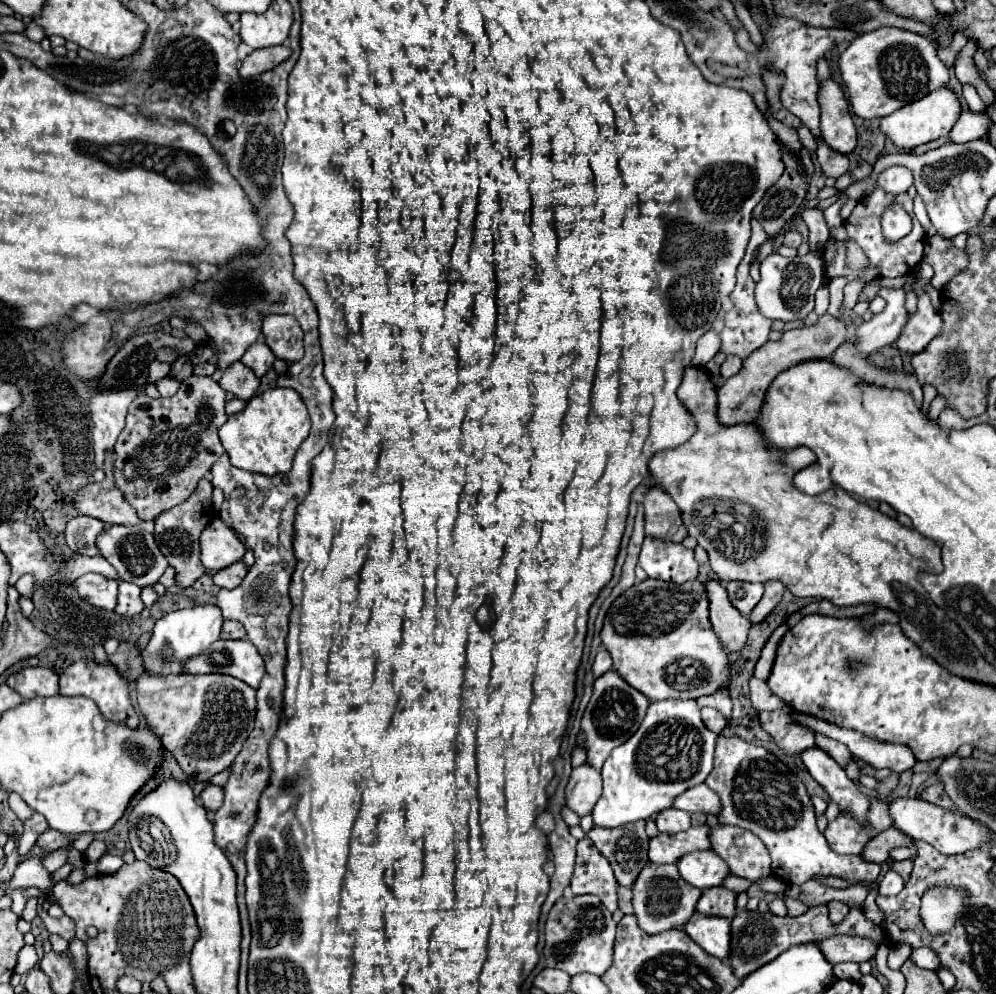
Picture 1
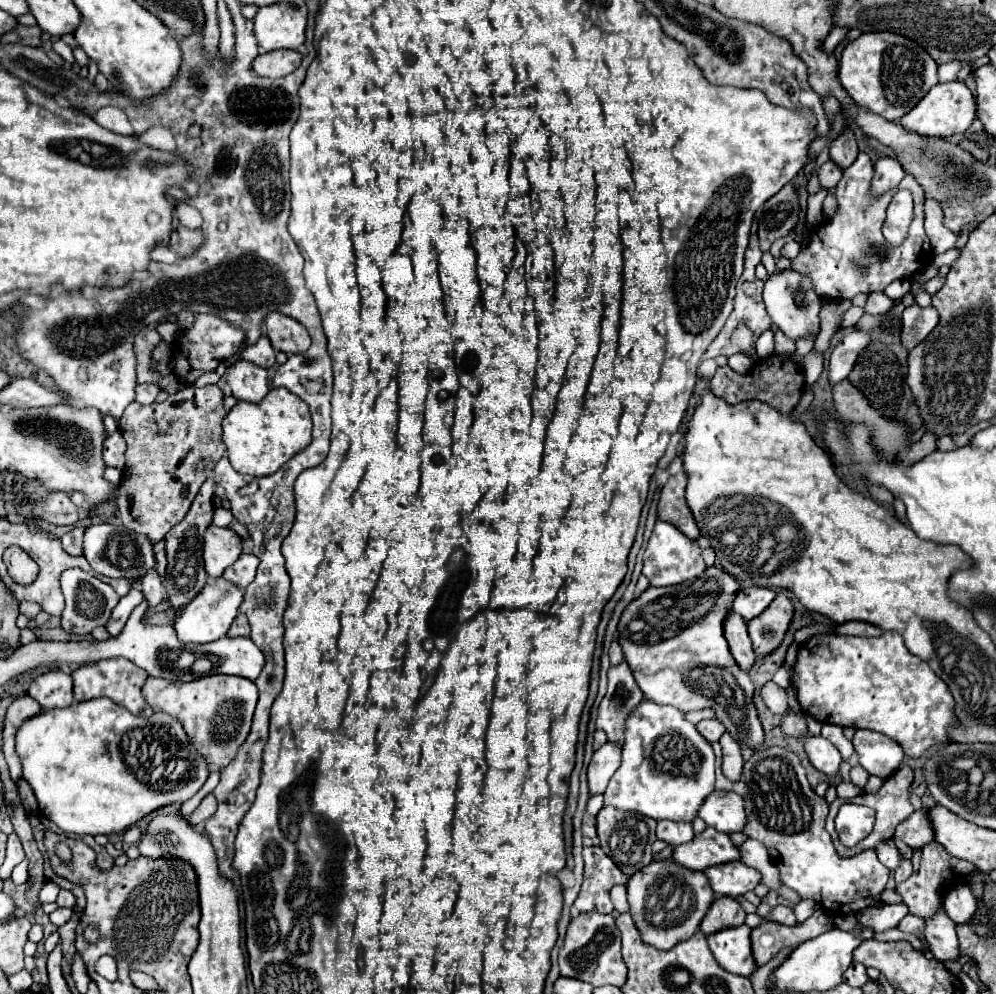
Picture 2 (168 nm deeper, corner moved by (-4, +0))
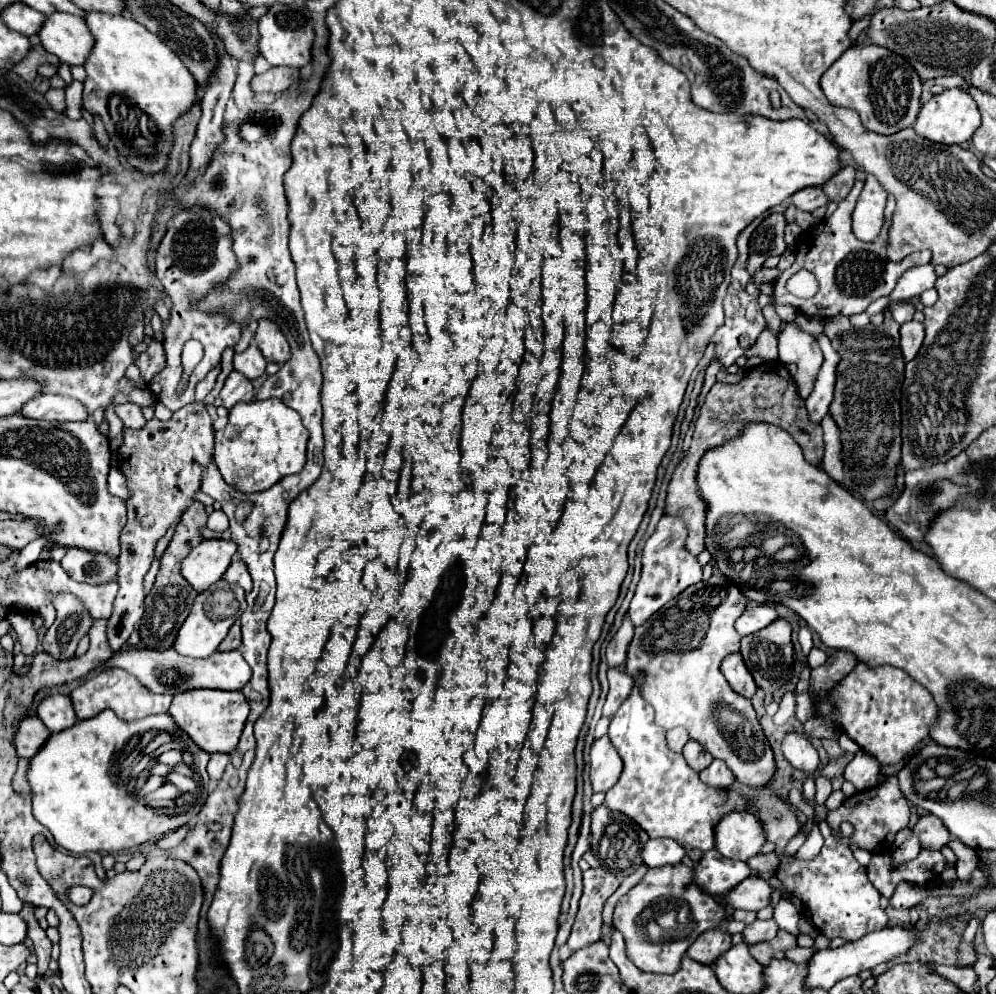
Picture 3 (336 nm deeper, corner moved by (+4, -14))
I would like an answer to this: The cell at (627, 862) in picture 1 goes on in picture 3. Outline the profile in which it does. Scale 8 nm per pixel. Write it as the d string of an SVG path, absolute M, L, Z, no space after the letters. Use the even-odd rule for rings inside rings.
M604 805L594 809L592 853L608 871L622 873L632 867L646 841L648 835L642 831L642 827L632 823L632 819L626 815L608 811Z

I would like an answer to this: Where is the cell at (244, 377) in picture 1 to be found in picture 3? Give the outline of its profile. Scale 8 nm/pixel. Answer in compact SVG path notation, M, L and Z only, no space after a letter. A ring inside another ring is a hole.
M232 371L220 391L220 397L224 401L226 409L232 409L236 403L246 401L250 403L254 399L254 387L250 383L250 379L246 379L244 375L240 375L238 371Z

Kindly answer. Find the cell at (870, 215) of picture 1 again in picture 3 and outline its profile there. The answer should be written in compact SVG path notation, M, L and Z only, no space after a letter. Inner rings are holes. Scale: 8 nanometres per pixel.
M856 180L850 195L838 203L838 209L830 215L830 219L826 219L826 221L822 219L822 223L818 223L816 227L812 227L800 235L800 239L794 245L796 261L776 281L776 289L774 289L776 303L792 305L796 311L802 311L804 315L818 317L818 319L828 319L834 315L850 317L850 315L866 311L872 301L890 295L892 289L896 287L898 277L906 269L910 269L914 265L924 265L930 261L930 251L912 253L912 255L904 257L900 263L890 263L886 259L886 255L884 255L886 235L888 235L888 227L890 227L890 219L892 219L892 211L894 211L892 195L888 197L888 205L884 211L884 227L880 231L880 239L876 239L874 243L864 243L864 241L856 239L856 235L850 229L850 215L854 211L863 186L863 182ZM800 269L808 269L818 281L818 293L810 299L798 299L786 291L786 281Z

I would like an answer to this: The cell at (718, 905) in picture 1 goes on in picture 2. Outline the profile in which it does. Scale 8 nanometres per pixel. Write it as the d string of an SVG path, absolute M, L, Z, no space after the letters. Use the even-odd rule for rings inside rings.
M718 897L718 899L714 899L712 907L708 909L700 929L704 935L710 935L710 933L716 933L716 931L726 929L726 927L742 925L744 919L746 919L746 911L742 909L742 905L736 899Z

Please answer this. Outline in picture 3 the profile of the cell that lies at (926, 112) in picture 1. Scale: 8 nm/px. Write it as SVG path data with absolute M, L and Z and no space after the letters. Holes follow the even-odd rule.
M944 89L942 93L934 95L928 103L922 105L920 115L914 123L914 129L918 135L934 141L934 143L946 143L946 145L962 145L964 141L972 139L974 131L980 127L980 111L964 89Z

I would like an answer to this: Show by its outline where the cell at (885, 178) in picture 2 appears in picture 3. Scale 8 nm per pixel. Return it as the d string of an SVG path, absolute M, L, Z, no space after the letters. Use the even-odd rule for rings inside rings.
M868 175L864 189L858 197L856 209L852 213L854 219L854 233L856 237L860 237L862 241L874 241L880 233L882 227L882 211L886 205L886 191L884 187L878 183L876 177Z

